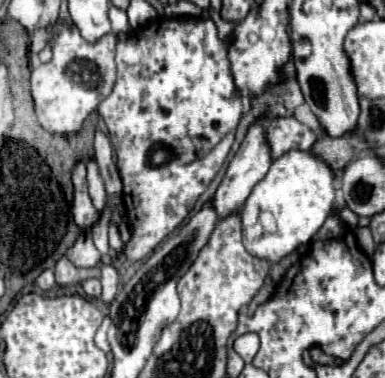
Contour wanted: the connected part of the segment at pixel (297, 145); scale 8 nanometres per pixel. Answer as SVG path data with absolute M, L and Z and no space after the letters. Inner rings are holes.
M274 117L266 123L266 137L270 143L272 157L278 159L290 149L310 151L318 135L304 123L300 123L296 117Z

